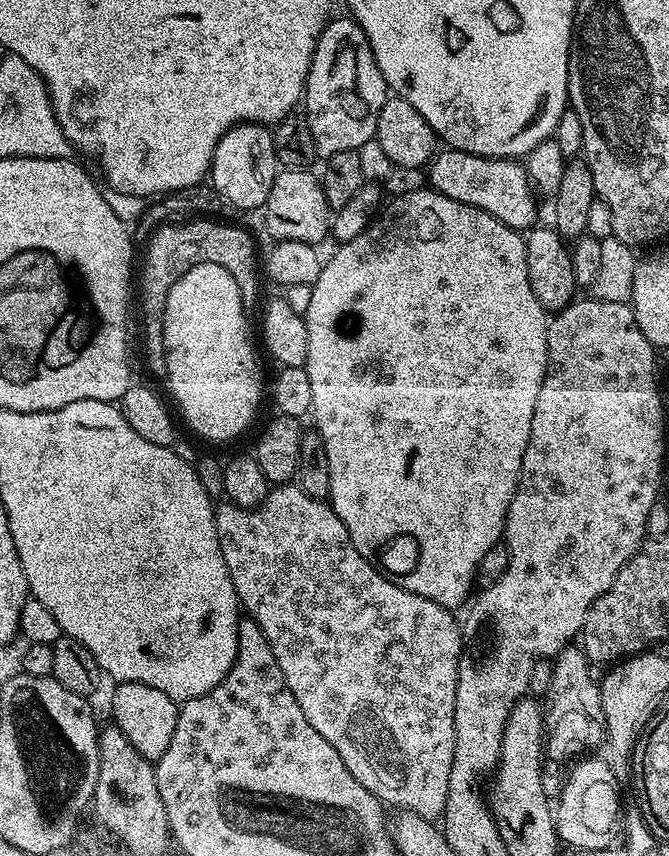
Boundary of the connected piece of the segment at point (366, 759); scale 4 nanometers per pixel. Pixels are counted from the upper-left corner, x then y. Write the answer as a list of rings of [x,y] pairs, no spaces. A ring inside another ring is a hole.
[[[289,482],[273,487],[269,491],[268,497],[257,508],[240,508],[231,502],[223,503],[215,505],[216,529],[218,530],[218,542],[222,546],[222,558],[226,558],[226,570],[230,570],[230,578],[234,582],[236,599],[239,600],[241,609],[247,613],[250,619],[258,622],[262,634],[266,634],[266,642],[270,642],[270,650],[274,650],[274,658],[278,658],[278,670],[282,670],[282,678],[286,678],[286,686],[290,686],[290,694],[294,694],[294,698],[298,698],[298,706],[302,706],[302,714],[306,714],[306,722],[310,722],[310,726],[314,726],[314,730],[318,730],[318,734],[322,734],[322,738],[326,738],[326,742],[330,742],[330,746],[334,746],[334,750],[338,750],[338,758],[342,758],[342,762],[346,762],[346,770],[350,770],[350,774],[354,774],[354,778],[358,778],[358,782],[362,782],[362,786],[366,786],[366,790],[370,790],[370,794],[374,794],[385,805],[391,806],[393,804],[396,810],[400,812],[413,812],[427,820],[439,821],[444,814],[446,794],[450,786],[450,766],[454,762],[454,698],[458,686],[458,662],[460,661],[460,649],[462,647],[462,628],[458,620],[452,617],[455,615],[449,609],[438,606],[438,602],[430,602],[430,598],[410,594],[410,590],[398,586],[395,579],[389,578],[387,580],[375,568],[377,565],[373,561],[368,560],[362,554],[358,554],[346,526],[342,526],[342,518],[338,518],[338,514],[333,510],[331,503],[306,494],[295,483]]]

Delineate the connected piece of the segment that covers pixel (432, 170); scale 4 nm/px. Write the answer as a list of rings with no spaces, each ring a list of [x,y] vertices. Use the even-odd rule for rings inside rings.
[[[440,150],[427,165],[431,191],[440,192],[446,198],[454,198],[466,206],[486,210],[498,222],[517,230],[528,230],[537,223],[536,201],[538,195],[527,176],[525,165],[519,159],[503,160],[475,156],[469,152]]]

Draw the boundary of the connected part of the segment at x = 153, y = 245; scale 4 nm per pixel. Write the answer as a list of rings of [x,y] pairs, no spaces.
[[[197,218],[189,220],[183,224],[161,224],[153,231],[152,235],[146,241],[148,249],[144,252],[144,269],[139,269],[138,284],[140,280],[140,308],[144,311],[144,360],[148,363],[148,368],[154,375],[160,378],[167,377],[166,358],[164,357],[164,307],[168,291],[190,270],[199,264],[214,262],[214,266],[222,266],[238,282],[238,290],[242,294],[242,302],[245,309],[252,310],[260,300],[260,280],[256,277],[256,268],[258,272],[258,256],[256,260],[256,244],[252,241],[252,236],[244,228],[232,224],[236,222],[221,222],[216,218]]]

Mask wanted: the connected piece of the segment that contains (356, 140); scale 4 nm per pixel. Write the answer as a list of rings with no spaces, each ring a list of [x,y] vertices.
[[[332,18],[325,24],[314,50],[302,97],[302,115],[310,126],[310,134],[314,134],[317,153],[324,158],[339,152],[355,152],[364,142],[373,139],[378,126],[378,114],[390,95],[388,83],[382,78],[382,70],[378,70],[374,50],[370,50],[370,42],[362,26],[358,26],[351,18],[343,19]]]

